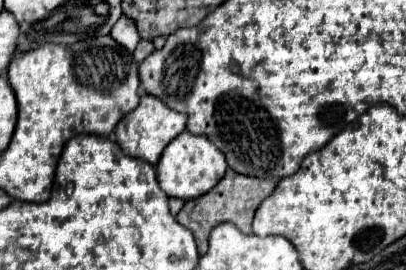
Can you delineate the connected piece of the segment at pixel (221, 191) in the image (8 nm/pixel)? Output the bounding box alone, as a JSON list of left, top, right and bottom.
[176,169,276,253]

